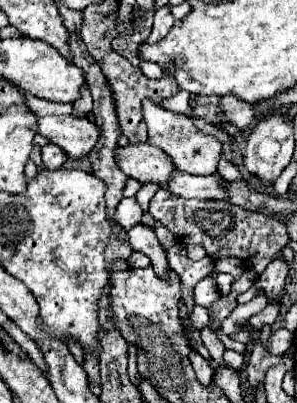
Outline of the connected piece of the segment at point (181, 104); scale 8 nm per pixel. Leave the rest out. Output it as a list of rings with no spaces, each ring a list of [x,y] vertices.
[[[180,91],[178,95],[164,99],[164,101],[162,101],[162,107],[164,107],[164,109],[170,109],[170,111],[174,111],[174,113],[186,113],[188,97],[190,97],[190,95],[186,95],[184,91]]]

